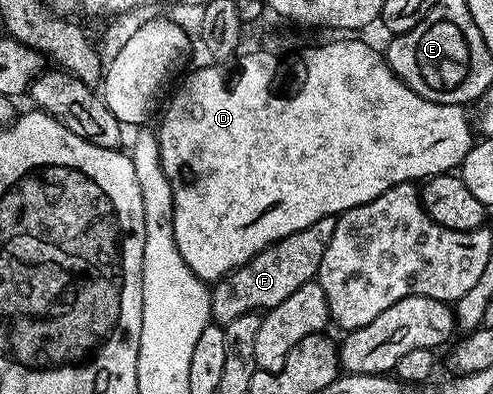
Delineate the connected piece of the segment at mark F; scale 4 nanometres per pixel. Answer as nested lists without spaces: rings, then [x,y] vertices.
[[[337,217],[321,218],[308,228],[300,228],[300,232],[292,232],[292,236],[284,236],[264,248],[252,260],[243,266],[237,266],[231,274],[226,274],[213,283],[210,291],[210,316],[215,323],[225,324],[236,320],[236,316],[244,316],[255,312],[265,312],[276,308],[300,284],[315,281],[320,260],[324,260],[324,248],[328,248],[328,240],[332,240],[332,232],[336,232]]]

